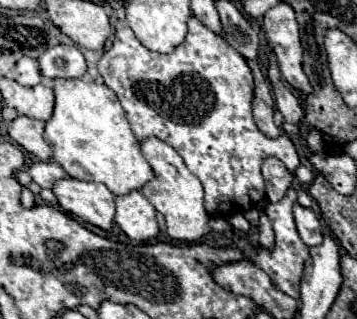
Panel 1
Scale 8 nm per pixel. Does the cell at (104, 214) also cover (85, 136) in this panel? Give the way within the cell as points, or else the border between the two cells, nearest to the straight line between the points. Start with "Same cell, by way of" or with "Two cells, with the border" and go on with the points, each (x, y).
Two cells, with the border (68, 176), (79, 181), (104, 183), (109, 188), (109, 191), (116, 196)

